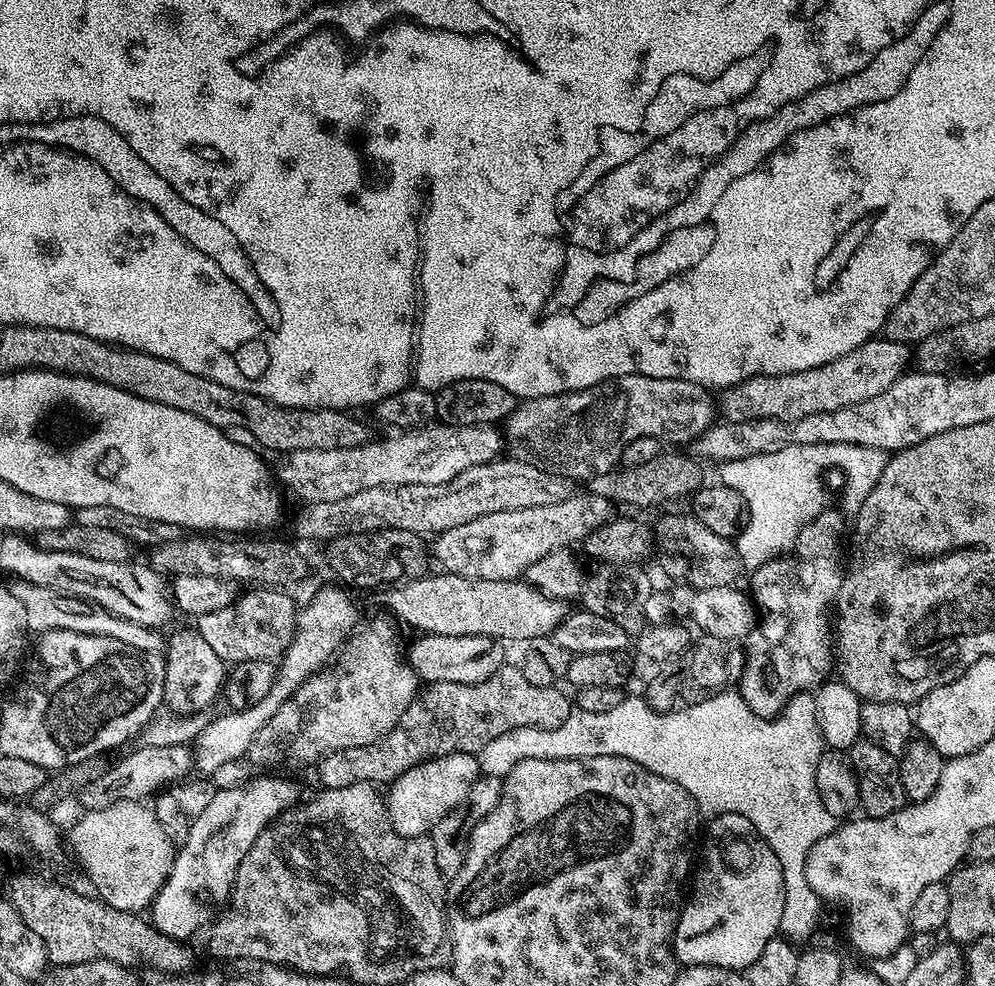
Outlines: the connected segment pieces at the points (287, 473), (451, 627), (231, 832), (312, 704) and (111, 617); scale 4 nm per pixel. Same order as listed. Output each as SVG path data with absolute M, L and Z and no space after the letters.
M439 422L392 434L389 440L375 440L359 448L315 448L287 453L281 459L284 461L280 464L280 480L300 502L313 504L334 502L374 486L438 486L458 478L458 474L470 470L470 466L489 464L503 453L500 451L506 445L499 427L486 424L450 426Z
M425 574L385 591L385 606L393 608L420 634L493 636L498 642L519 642L551 636L570 611L563 599L547 596L520 578L475 580L469 576L432 575Z
M260 774L260 777L242 784L217 789L213 801L202 810L202 814L191 819L187 840L177 849L171 872L152 902L150 922L156 931L173 940L187 941L190 939L188 937L205 922L210 904L229 897L234 886L232 882L235 883L236 875L239 873L241 860L258 838L258 834L299 799L298 790L294 785L272 776L275 775Z
M376 620L361 636L354 637L349 644L348 642L349 640L343 645L342 652L348 655L348 660L352 663L349 668L340 668L337 672L317 672L284 703L282 710L278 710L270 722L266 722L266 726L262 726L262 730L258 730L258 738L254 738L247 759L253 760L260 770L304 768L312 763L315 765L332 752L375 744L390 729L399 725L402 714L418 695L418 677L403 660L402 644L400 648L391 622Z
M16 580L11 585L14 598L22 602L22 606L28 615L26 624L33 633L49 632L50 630L78 630L95 636L114 638L114 642L125 644L127 648L133 648L139 652L163 653L166 648L165 637L155 628L147 628L138 622L130 622L130 618L116 616L110 610L102 606L82 600L78 596L65 596L62 592L56 592L53 588L47 588L45 584L31 584L25 580Z

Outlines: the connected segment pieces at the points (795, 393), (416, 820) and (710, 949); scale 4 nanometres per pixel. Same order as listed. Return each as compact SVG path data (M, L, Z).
M873 338L845 356L810 370L777 376L751 376L732 384L719 393L718 412L730 423L750 423L756 419L793 420L807 418L810 414L823 414L828 410L842 410L846 406L866 402L882 394L882 390L890 390L896 379L905 375L909 364L909 345L887 338Z
M470 752L433 756L415 764L387 785L386 807L393 830L403 836L428 836L439 820L463 805L481 774L479 759Z
M742 814L711 817L702 832L702 852L703 848L704 869L701 870L696 885L694 880L690 895L681 907L676 935L672 938L672 950L676 953L677 961L684 966L709 964L715 968L746 970L780 932L780 919L784 909L782 866L778 866L774 850L766 846L758 830L754 830L750 818L742 818Z

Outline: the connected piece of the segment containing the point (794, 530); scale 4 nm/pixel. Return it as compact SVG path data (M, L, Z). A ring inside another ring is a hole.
M819 444L805 448L786 446L786 450L719 465L719 483L738 490L744 499L746 519L734 540L741 565L748 567L749 564L749 569L755 570L766 562L791 553L804 525L820 515L826 504L826 484L820 481L820 450Z

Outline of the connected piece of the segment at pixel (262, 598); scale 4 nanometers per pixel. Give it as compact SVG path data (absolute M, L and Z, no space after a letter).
M252 586L249 589L245 596L244 593L237 595L230 606L222 606L222 610L202 614L194 620L196 631L206 638L214 654L229 665L251 660L279 661L296 629L298 604L284 593L287 591L276 586Z

